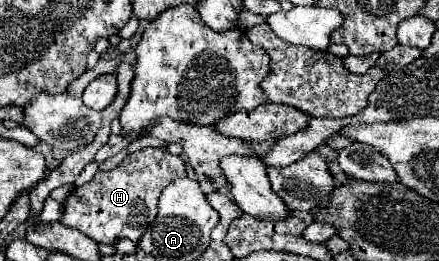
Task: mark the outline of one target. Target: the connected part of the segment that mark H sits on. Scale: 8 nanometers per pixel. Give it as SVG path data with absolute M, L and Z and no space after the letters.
M145 147L127 155L119 167L97 171L87 185L77 187L63 203L61 223L65 227L79 229L87 237L105 245L115 245L119 239L139 241L145 227L157 215L161 191L179 177L185 177L185 161L179 155L171 155L165 149Z

